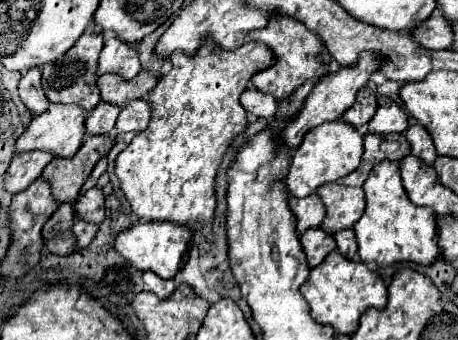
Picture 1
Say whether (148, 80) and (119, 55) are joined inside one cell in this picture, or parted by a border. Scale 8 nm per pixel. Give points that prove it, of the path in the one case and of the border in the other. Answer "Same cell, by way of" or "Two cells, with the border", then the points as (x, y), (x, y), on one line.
Two cells, with the border (99, 77), (110, 72), (117, 72), (118, 74), (121, 74), (124, 78), (132, 79), (135, 78), (136, 74), (138, 74), (138, 72), (142, 69)

